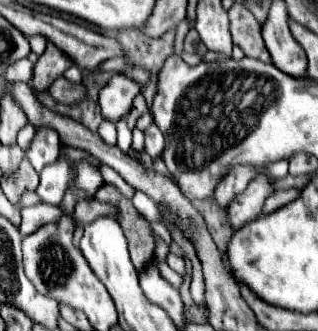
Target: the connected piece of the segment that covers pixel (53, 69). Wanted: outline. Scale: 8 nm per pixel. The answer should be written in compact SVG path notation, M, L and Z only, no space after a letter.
M50 43L46 45L46 51L38 57L36 67L34 67L34 79L32 79L32 87L34 91L48 91L48 87L60 77L64 75L64 71L70 67L70 59L66 59L66 55L62 55L58 51L58 47L50 47Z

